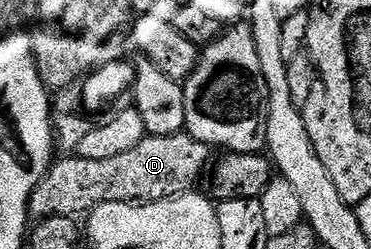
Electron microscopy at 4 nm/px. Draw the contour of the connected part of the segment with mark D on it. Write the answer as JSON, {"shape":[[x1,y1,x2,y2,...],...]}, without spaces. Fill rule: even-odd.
{"shape":[[188,134,176,136,151,136,147,135,145,140,128,154,120,154,116,158,107,160,74,160,59,159,51,167,50,171,42,177,42,181,36,186,36,190,30,196,30,206,28,209,31,217,35,216,35,221,50,220,54,216,68,216,78,218,78,215,89,214,96,206,116,202,117,204,128,204,131,202,155,202,158,200,175,200,178,196,188,196,195,191,198,179,207,171,206,168,207,145,201,144,198,140,193,140]]}

